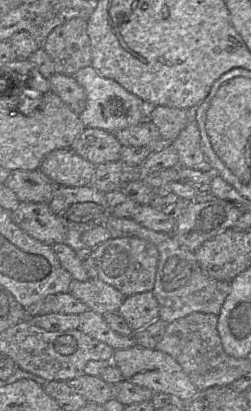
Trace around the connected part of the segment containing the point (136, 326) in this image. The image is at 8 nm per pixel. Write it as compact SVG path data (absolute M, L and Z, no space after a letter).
M152 291L137 293L125 297L118 313L134 333L158 318L158 302Z

